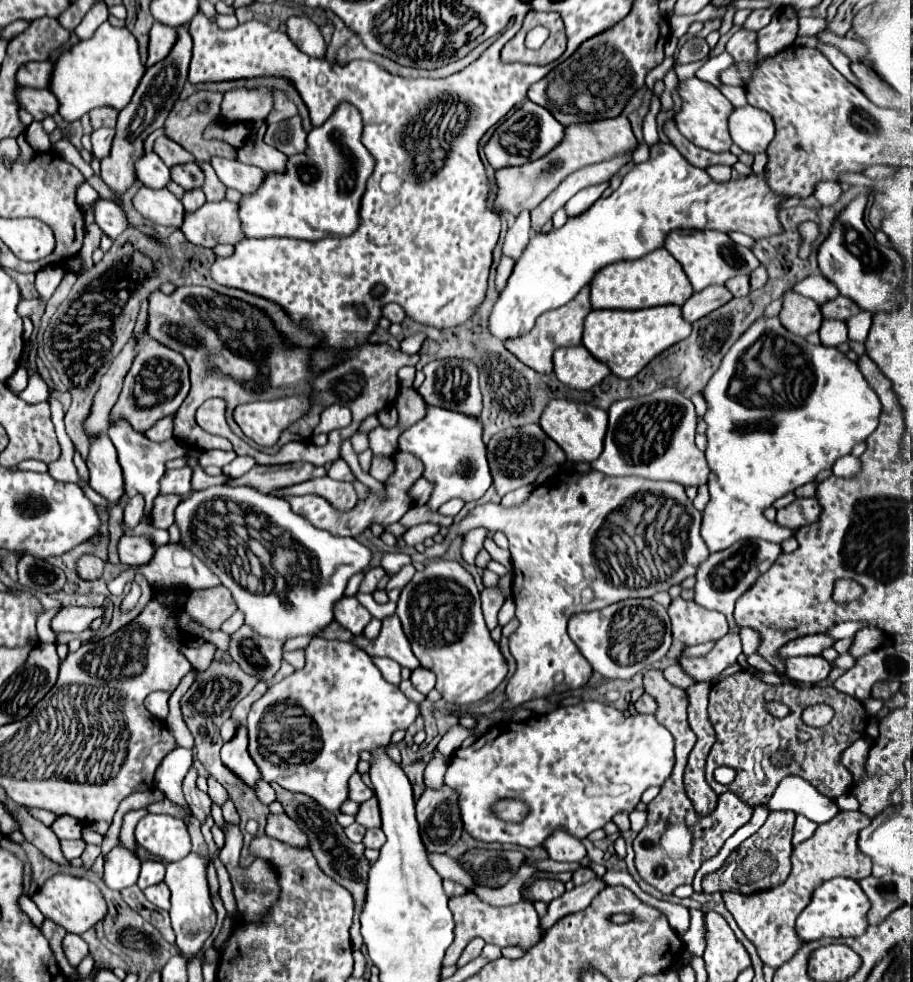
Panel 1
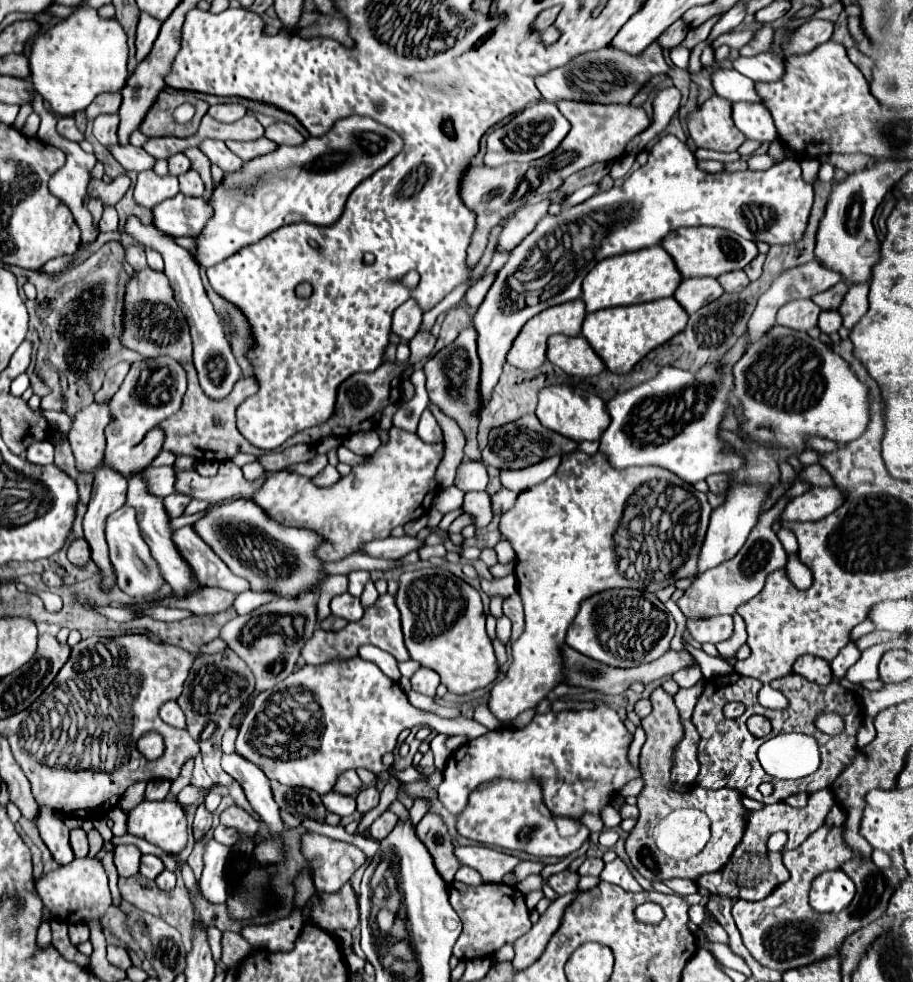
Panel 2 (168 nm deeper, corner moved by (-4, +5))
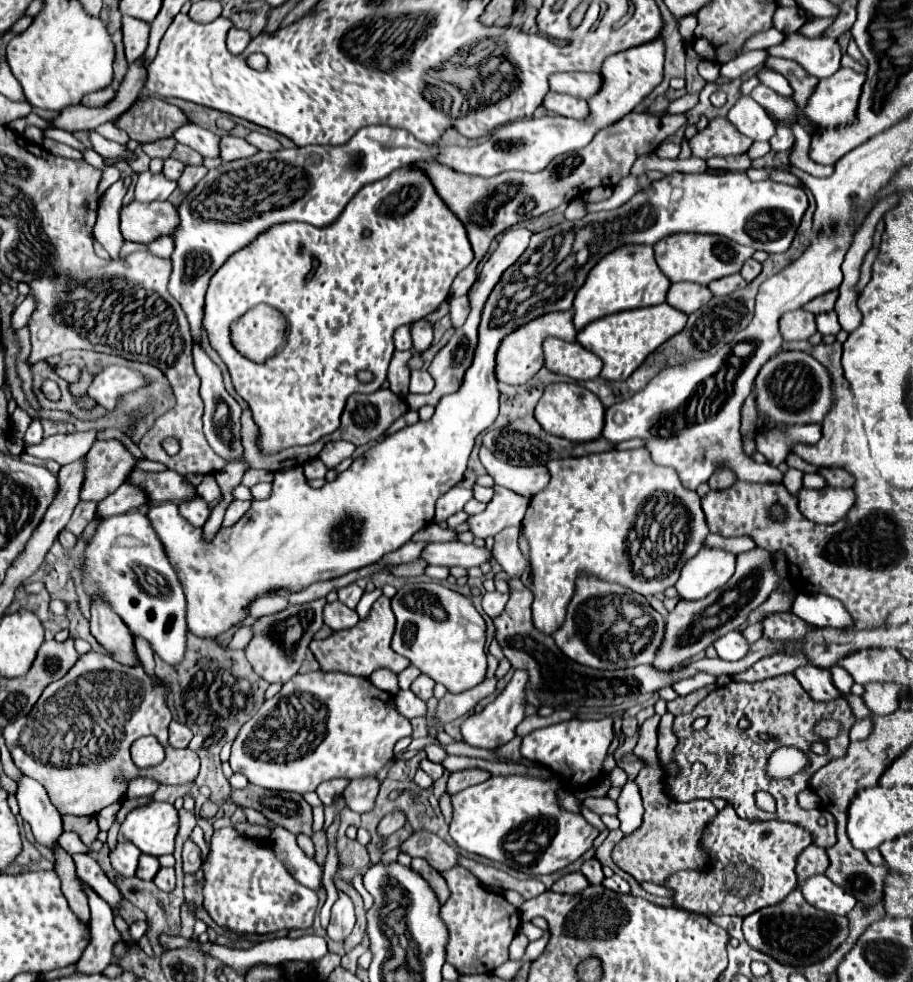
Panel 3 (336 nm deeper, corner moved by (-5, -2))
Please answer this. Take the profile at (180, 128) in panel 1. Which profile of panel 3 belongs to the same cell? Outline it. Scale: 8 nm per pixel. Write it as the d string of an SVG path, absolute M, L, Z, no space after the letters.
M142 94L132 108L116 120L116 126L128 132L132 140L146 144L174 136L174 132L188 122L190 118L178 106Z

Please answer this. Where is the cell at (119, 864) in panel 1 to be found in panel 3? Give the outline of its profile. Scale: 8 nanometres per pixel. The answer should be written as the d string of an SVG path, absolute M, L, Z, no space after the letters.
M126 842L126 844L118 844L116 850L110 854L110 860L112 860L112 868L122 874L122 876L134 876L136 874L136 868L138 868L138 858L140 858L140 850Z

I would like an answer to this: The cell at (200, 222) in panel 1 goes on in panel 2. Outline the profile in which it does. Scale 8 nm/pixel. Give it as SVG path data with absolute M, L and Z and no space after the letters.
M177 193L173 199L165 199L153 207L153 227L171 237L195 237L201 233L205 221L211 215L205 197L187 197Z

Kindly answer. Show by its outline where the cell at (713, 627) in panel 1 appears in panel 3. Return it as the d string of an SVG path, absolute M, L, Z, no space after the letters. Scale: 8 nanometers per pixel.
M728 632L722 638L718 638L712 646L716 648L720 658L724 658L724 660L740 660L748 652L750 644L742 638L740 632Z

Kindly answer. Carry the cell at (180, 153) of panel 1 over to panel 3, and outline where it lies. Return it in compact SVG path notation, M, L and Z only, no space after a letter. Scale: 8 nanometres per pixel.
M166 138L166 140L160 140L160 142L150 142L150 144L144 144L142 150L150 156L150 158L160 158L160 160L166 160L170 158L174 146L178 142L174 138Z

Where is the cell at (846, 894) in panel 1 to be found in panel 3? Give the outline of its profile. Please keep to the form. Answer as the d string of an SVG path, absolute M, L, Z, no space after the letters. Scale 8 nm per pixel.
M826 876L808 878L802 884L802 894L814 908L838 916L846 916L856 906L856 898Z

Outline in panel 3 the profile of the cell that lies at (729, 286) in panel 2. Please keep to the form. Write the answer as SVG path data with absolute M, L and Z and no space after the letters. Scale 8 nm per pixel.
M732 274L732 276L726 276L726 278L720 278L720 280L714 280L708 284L708 288L712 290L714 296L728 296L732 294L734 290L738 288L744 288L746 282L740 274Z

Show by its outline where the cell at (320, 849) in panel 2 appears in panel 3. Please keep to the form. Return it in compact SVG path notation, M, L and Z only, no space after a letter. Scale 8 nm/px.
M338 890L338 900L332 906L332 918L328 924L328 936L332 940L346 940L354 928L354 922L354 904L348 894Z

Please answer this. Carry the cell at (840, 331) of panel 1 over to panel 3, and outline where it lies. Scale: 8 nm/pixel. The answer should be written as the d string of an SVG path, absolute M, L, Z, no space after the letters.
M836 312L816 316L816 326L818 326L818 332L820 332L820 334L834 334L834 336L836 336L836 334L842 330Z

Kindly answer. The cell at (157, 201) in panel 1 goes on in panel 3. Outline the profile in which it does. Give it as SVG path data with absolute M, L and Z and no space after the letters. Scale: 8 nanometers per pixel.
M142 172L136 182L136 200L138 202L154 202L154 200L168 200L170 194L176 190L176 182L168 180L164 174Z

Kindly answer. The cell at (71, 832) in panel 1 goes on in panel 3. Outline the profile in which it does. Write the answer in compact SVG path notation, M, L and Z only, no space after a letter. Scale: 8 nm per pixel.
M86 852L82 854L74 854L72 856L74 864L76 864L76 874L78 878L82 878L98 896L102 896L110 906L118 906L122 894L120 890L108 880L108 876L104 874L104 870L100 868L100 864Z

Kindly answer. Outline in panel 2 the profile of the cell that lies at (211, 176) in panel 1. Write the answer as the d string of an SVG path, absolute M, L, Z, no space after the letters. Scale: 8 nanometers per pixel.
M189 147L189 149L185 149L185 155L189 157L189 161L191 161L191 167L201 175L201 179L205 181L205 185L207 185L207 189L211 189L211 183L213 183L213 179L211 179L211 169L209 169L209 159L197 149L197 147Z

